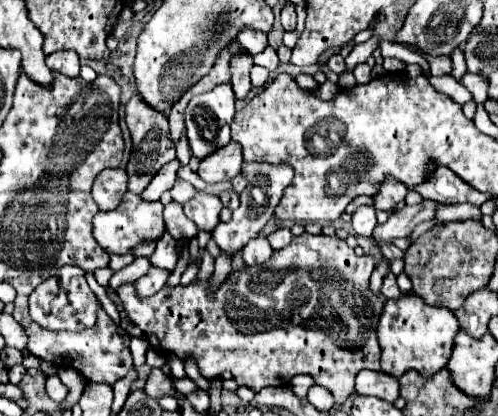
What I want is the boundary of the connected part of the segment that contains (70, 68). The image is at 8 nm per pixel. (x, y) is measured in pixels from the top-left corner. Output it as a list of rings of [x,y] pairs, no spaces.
[[[57,51],[47,57],[47,65],[53,71],[59,71],[67,77],[77,77],[79,75],[79,57],[73,51]]]

